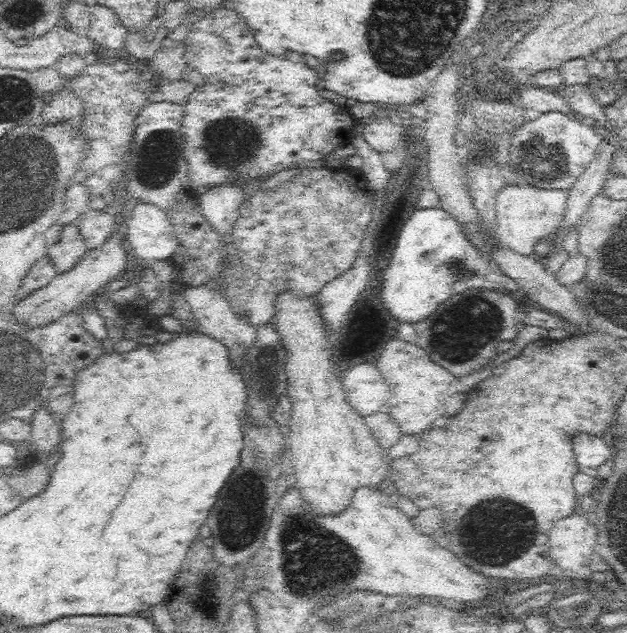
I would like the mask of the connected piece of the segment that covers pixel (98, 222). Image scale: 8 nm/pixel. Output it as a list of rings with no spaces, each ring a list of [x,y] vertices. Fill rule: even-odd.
[[[87,209],[77,220],[89,250],[95,249],[117,232],[118,216],[104,210]]]

